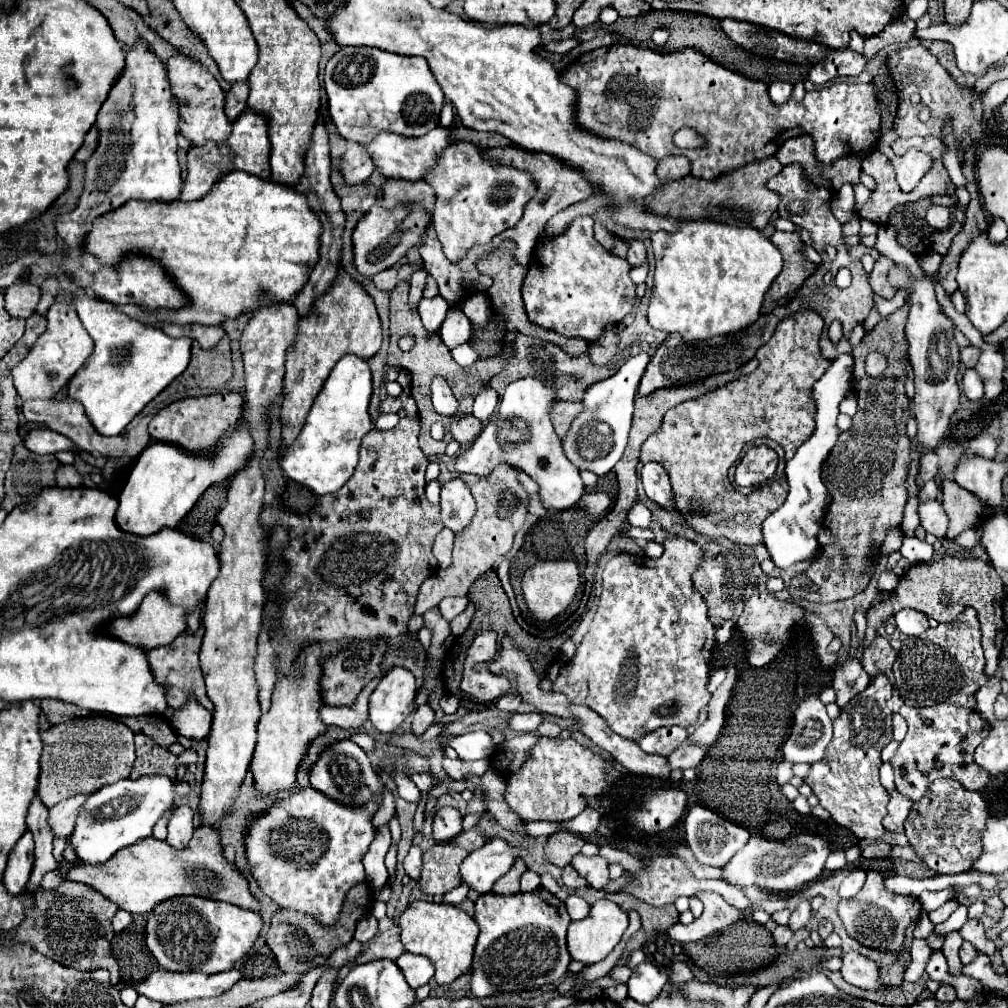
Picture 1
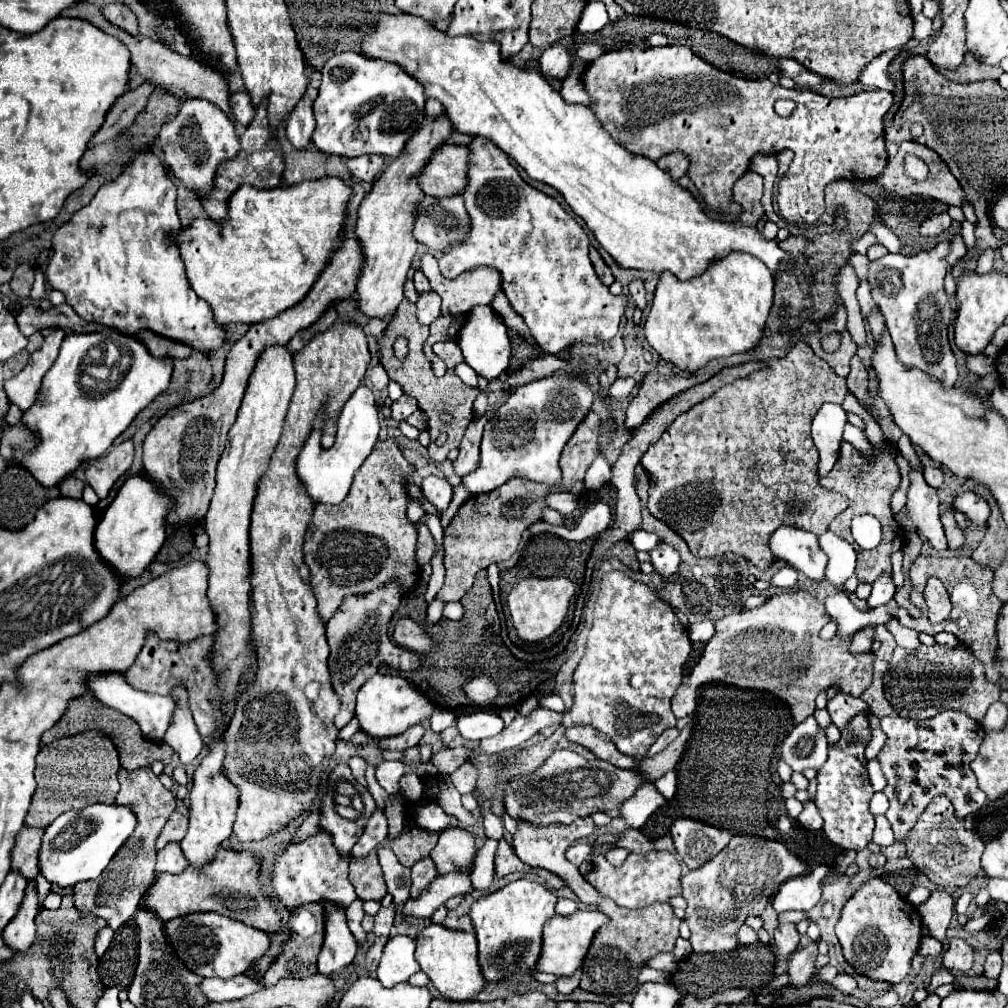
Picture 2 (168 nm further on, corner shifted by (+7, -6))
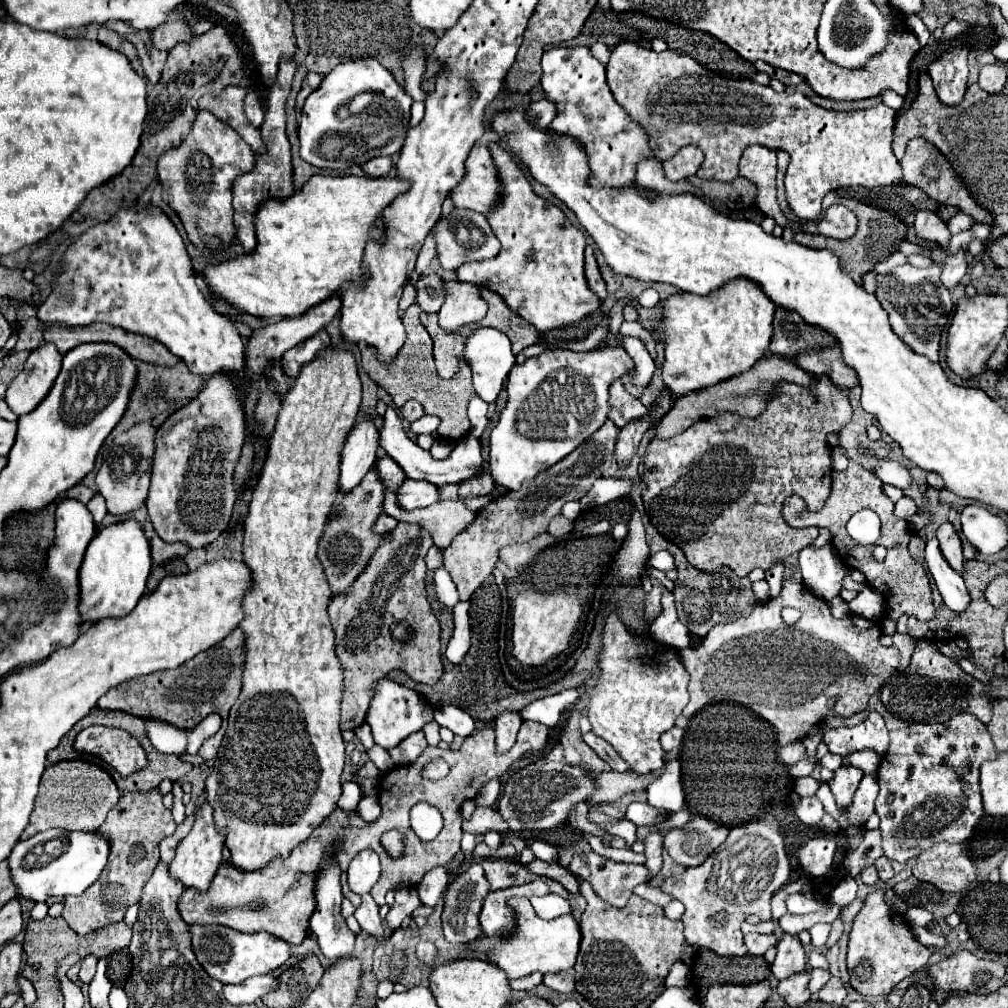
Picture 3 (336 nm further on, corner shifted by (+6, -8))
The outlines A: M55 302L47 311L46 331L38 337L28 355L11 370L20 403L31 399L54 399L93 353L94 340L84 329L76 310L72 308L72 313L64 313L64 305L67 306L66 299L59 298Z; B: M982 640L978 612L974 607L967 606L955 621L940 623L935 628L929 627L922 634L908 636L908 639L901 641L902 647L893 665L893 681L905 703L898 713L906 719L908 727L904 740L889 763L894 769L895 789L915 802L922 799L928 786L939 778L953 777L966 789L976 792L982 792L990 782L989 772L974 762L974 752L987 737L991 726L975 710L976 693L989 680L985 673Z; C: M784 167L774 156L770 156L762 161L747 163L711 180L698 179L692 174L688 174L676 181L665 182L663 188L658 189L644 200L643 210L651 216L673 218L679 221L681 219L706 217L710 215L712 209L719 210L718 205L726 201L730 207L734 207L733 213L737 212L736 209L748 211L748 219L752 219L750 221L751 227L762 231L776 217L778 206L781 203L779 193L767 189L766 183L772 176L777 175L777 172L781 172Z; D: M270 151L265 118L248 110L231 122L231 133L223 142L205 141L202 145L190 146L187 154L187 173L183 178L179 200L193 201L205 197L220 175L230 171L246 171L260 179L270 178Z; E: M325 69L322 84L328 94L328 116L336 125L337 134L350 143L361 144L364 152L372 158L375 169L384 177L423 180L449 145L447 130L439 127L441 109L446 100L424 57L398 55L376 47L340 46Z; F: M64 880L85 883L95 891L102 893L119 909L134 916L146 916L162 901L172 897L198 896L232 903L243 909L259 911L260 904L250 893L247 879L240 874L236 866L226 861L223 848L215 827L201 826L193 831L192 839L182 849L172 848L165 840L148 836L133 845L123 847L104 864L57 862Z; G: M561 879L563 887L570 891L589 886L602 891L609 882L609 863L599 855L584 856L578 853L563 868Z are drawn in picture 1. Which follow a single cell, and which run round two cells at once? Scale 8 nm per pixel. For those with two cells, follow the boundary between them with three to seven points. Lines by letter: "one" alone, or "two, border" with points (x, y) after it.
A: one
B: two, border (904, 704), (927, 706), (946, 702), (974, 709)
C: one
D: one
E: two, border (438, 126), (419, 136), (403, 136), (395, 132), (380, 131), (362, 145)
F: one
G: two, border (569, 865), (580, 875), (589, 885)

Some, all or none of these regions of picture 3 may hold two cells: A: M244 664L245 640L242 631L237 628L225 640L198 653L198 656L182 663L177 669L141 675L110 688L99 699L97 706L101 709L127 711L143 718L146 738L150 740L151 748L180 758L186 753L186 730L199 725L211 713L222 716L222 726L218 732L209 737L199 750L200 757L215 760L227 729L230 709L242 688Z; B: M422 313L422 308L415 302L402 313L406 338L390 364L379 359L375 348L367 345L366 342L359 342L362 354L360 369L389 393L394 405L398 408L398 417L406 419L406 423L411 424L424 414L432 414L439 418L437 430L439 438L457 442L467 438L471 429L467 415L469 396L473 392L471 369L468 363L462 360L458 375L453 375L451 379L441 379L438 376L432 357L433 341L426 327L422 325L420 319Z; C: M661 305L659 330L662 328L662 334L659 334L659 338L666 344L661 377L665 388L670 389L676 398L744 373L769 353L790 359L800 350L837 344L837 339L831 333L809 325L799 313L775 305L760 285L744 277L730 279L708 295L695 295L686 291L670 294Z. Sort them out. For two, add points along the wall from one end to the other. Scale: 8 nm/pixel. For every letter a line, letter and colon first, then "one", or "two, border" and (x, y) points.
A: two, border (143, 718), (146, 715), (159, 718), (185, 730)
B: two, border (398, 408), (406, 400), (414, 399), (421, 405), (425, 413)
C: two, border (777, 306), (772, 317), (772, 333), (768, 345), (769, 352)

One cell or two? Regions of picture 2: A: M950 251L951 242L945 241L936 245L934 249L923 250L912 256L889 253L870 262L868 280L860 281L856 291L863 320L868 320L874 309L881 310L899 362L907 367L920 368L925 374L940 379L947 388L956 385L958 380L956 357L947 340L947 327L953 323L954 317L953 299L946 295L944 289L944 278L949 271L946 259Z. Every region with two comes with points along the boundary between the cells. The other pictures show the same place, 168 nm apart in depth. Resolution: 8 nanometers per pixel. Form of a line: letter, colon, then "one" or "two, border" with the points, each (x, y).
A: two, border (868, 280), (872, 299), (878, 307)

